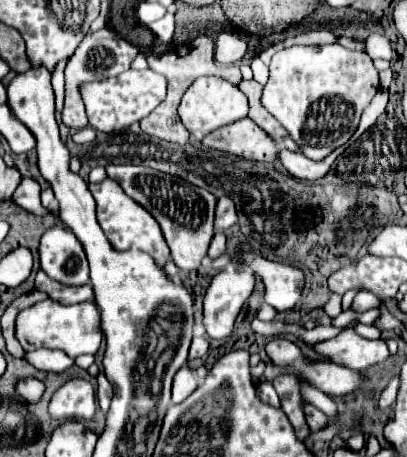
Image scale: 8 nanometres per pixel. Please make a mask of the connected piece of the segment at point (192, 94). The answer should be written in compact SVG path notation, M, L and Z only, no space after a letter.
M207 76L207 78L197 78L185 92L183 100L181 100L181 120L185 124L185 128L190 134L201 141L205 134L213 132L219 126L237 122L241 118L245 118L249 112L249 104L247 104L247 96L233 84L227 84L227 80L219 80L215 76Z

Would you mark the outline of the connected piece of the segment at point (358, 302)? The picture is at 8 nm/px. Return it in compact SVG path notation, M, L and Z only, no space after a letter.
M361 290L355 296L351 308L357 312L364 312L379 305L380 302L374 294Z

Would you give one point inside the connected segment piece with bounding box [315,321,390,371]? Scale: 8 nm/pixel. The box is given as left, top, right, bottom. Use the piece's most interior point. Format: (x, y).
(349, 349)

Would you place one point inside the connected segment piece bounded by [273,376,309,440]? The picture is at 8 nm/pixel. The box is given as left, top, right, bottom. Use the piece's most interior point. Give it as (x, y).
(288, 390)

